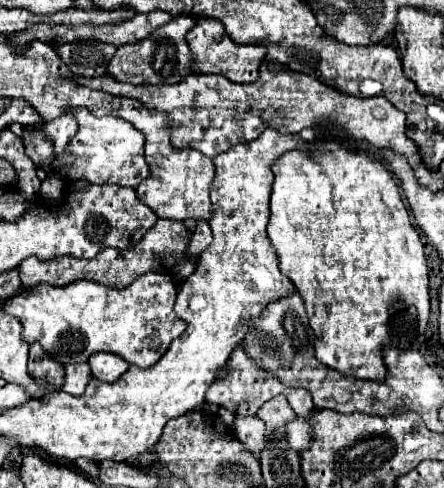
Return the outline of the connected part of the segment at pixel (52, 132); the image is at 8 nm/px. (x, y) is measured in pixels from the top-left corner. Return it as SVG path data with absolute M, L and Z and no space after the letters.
M64 114L60 118L54 118L54 120L50 120L42 128L42 132L46 134L46 138L54 142L56 154L60 154L62 150L66 150L70 138L76 134L76 130L78 130L78 124L76 124L76 120L74 120L72 114Z

